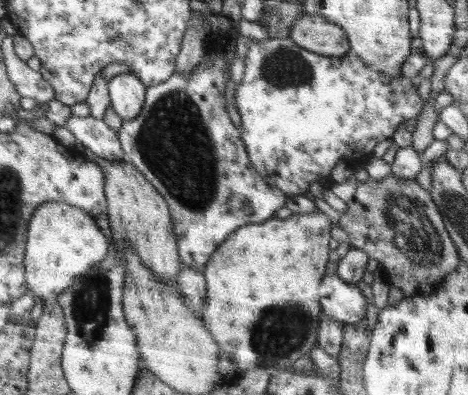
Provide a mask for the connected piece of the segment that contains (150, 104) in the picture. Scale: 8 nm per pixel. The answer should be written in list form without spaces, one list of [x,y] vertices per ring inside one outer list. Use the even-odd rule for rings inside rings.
[[[227,31],[224,35],[208,34],[206,55],[196,66],[190,77],[176,72],[167,82],[145,89],[145,102],[136,119],[123,121],[122,129],[117,131],[123,149],[123,159],[141,171],[146,180],[166,199],[173,216],[173,226],[180,249],[181,262],[203,273],[207,263],[216,253],[217,247],[239,227],[266,222],[274,213],[284,207],[286,197],[280,188],[269,184],[255,170],[252,160],[240,139],[240,132],[230,121],[228,111],[224,109],[224,89],[226,89],[226,67],[224,57],[225,43],[233,35]],[[228,199],[241,201],[242,208],[231,210]]]

